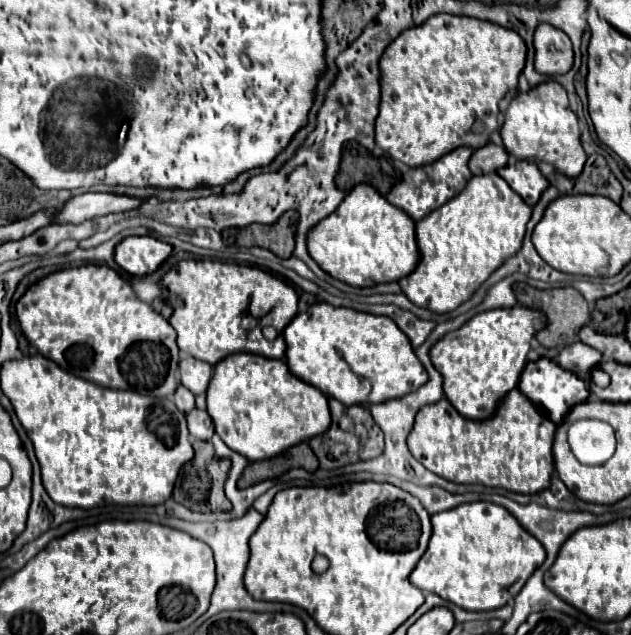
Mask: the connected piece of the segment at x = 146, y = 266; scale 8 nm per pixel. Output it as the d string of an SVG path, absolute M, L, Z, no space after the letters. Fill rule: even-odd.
M151 235L125 237L115 247L115 263L129 275L153 273L171 253L171 245Z

